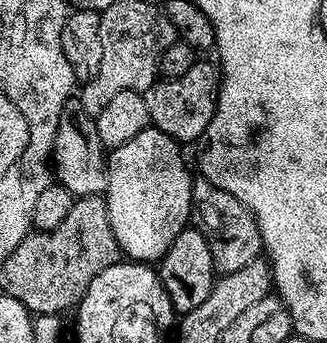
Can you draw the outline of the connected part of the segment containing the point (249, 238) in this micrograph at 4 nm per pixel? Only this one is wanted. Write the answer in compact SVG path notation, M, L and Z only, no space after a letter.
M203 177L193 178L192 181L191 222L208 239L212 260L220 275L235 273L244 265L250 265L250 261L261 258L264 242L248 206Z

